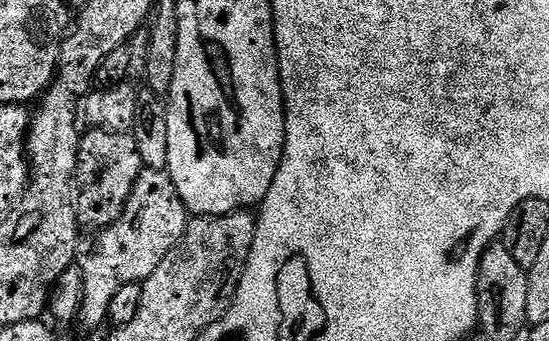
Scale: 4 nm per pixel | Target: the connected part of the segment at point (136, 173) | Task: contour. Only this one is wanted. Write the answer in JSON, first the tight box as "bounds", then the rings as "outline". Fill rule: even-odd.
{"bounds":[77,128,143,228],"outline":[[[100,128],[84,135],[79,151],[79,193],[77,195],[77,216],[82,223],[104,228],[116,222],[125,210],[134,184],[141,176],[143,150],[136,137],[129,132],[114,132]]]}

